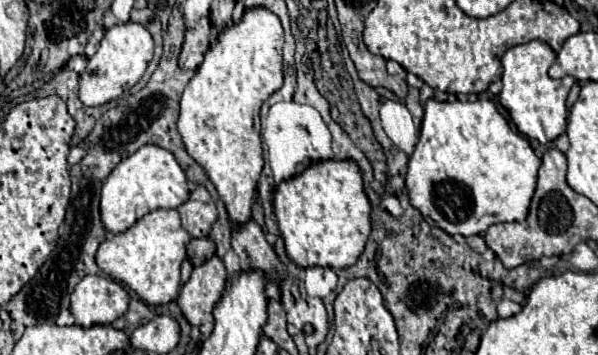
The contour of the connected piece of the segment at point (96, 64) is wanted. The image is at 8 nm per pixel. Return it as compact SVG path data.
M128 21L124 25L108 29L104 39L100 41L96 55L88 59L88 65L80 75L80 89L78 89L80 101L88 107L96 107L112 99L118 99L124 91L128 91L132 85L140 81L140 77L148 67L148 61L152 59L152 53L154 53L152 35L144 25Z

